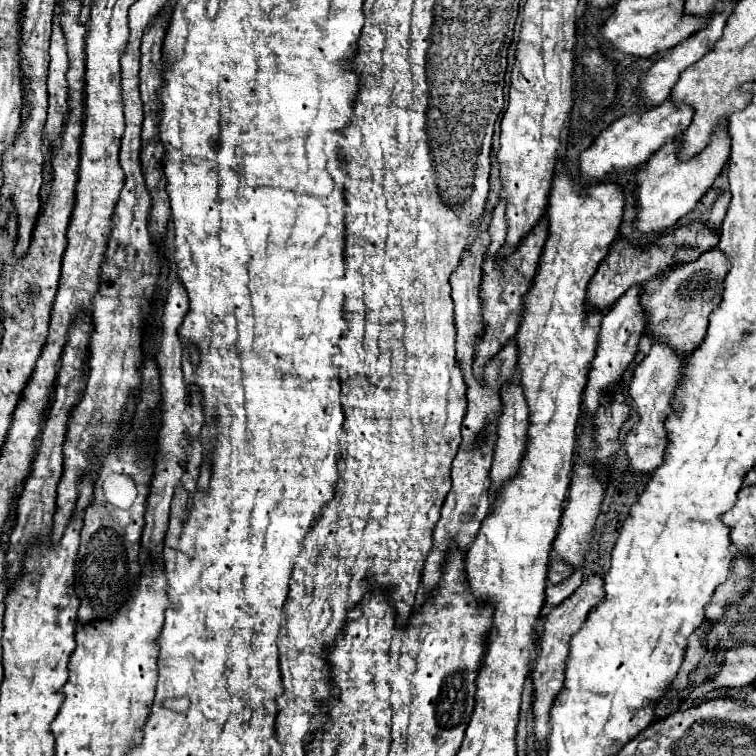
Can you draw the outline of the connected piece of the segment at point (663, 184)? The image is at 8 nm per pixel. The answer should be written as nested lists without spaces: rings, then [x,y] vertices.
[[[727,124],[723,128],[715,128],[715,136],[711,138],[711,144],[699,156],[693,156],[691,160],[679,160],[675,148],[679,148],[679,140],[673,140],[671,144],[665,144],[647,160],[645,168],[637,174],[637,222],[635,228],[639,232],[661,232],[665,228],[671,228],[681,216],[689,214],[695,204],[701,200],[701,196],[713,186],[715,178],[721,174],[723,166],[729,160],[731,154],[731,138],[727,132]]]

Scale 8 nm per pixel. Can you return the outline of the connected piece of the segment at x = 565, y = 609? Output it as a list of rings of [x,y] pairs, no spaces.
[[[593,574],[587,576],[583,580],[583,584],[567,598],[563,600],[559,606],[555,606],[545,618],[545,632],[541,636],[541,656],[537,660],[535,672],[533,672],[533,686],[535,686],[535,700],[533,700],[533,712],[535,712],[535,736],[539,742],[545,742],[549,736],[549,708],[557,696],[557,692],[561,690],[563,684],[563,672],[565,672],[565,660],[569,654],[569,640],[573,638],[575,632],[579,632],[579,628],[583,626],[583,622],[587,620],[589,610],[599,604],[599,600],[603,600],[605,592],[603,592],[603,578]]]

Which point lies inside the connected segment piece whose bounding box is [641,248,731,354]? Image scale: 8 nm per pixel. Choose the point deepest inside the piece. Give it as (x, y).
(678, 304)

